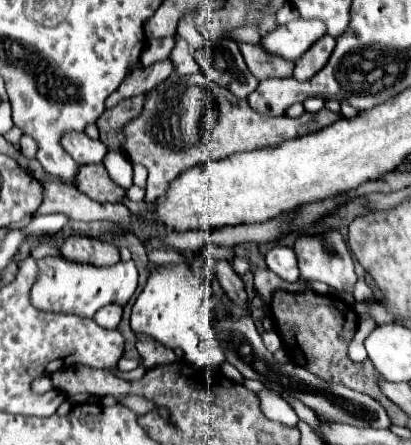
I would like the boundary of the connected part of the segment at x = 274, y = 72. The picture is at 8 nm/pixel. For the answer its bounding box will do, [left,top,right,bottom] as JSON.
[239,41,295,81]

